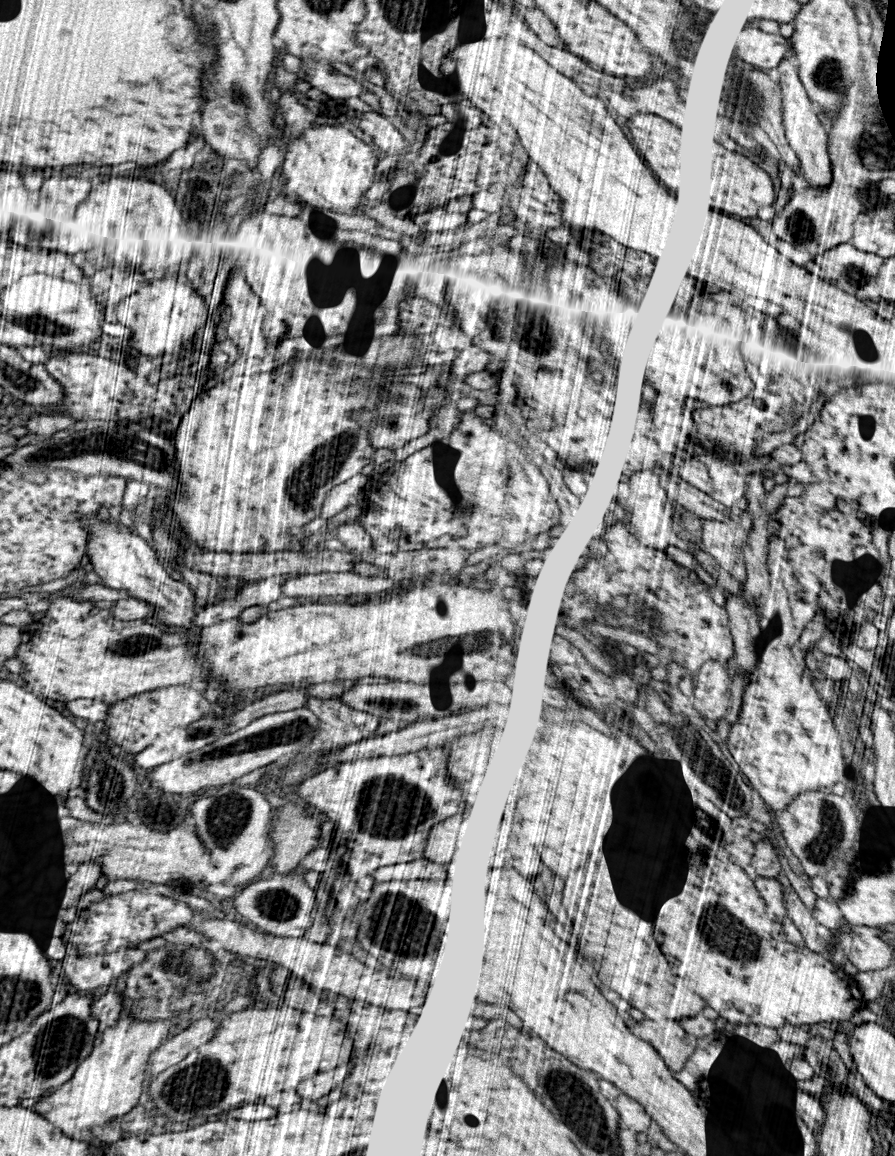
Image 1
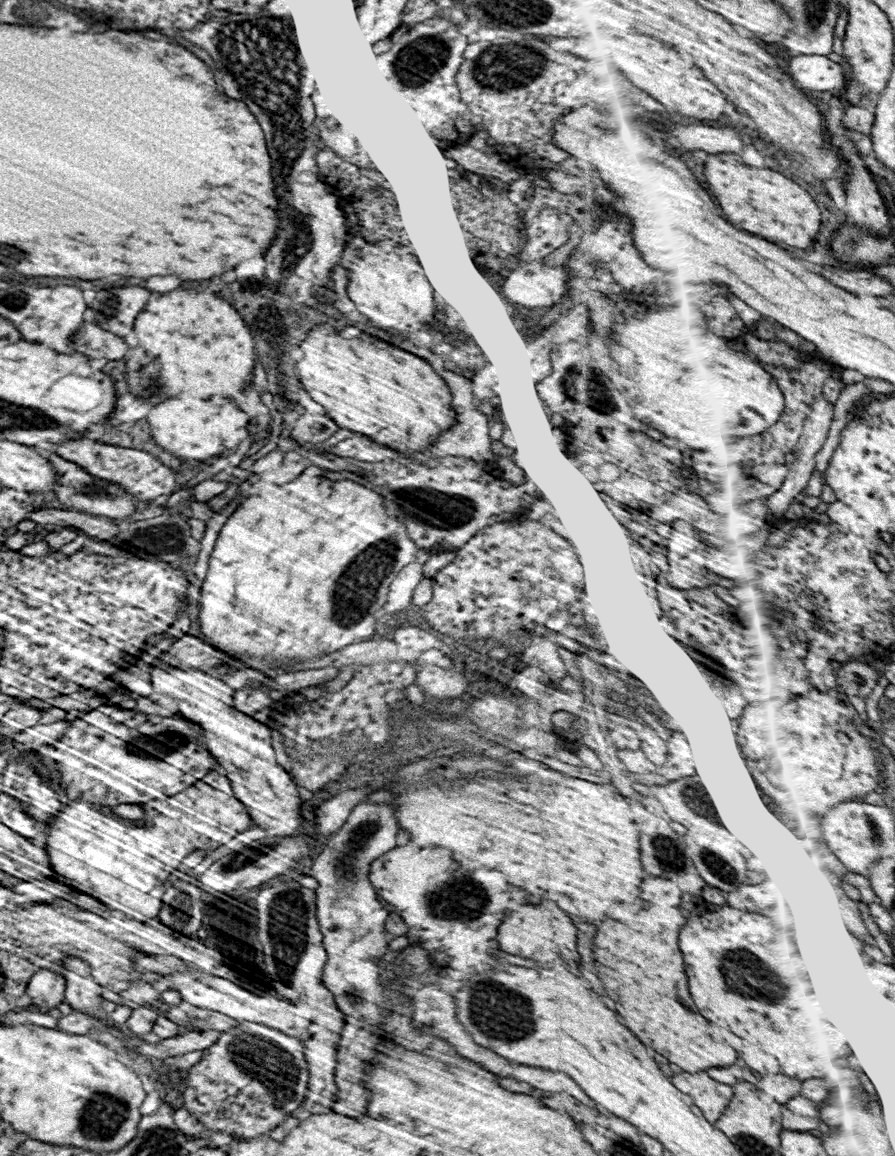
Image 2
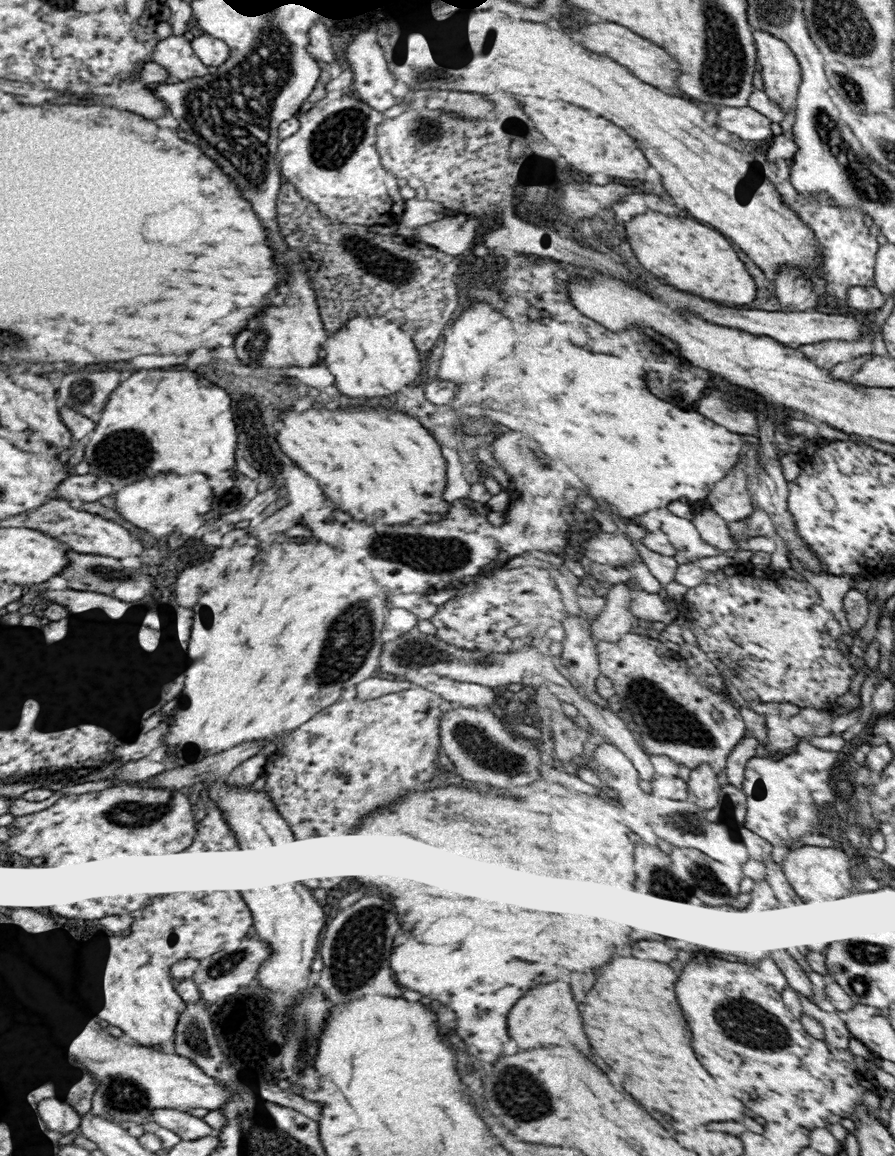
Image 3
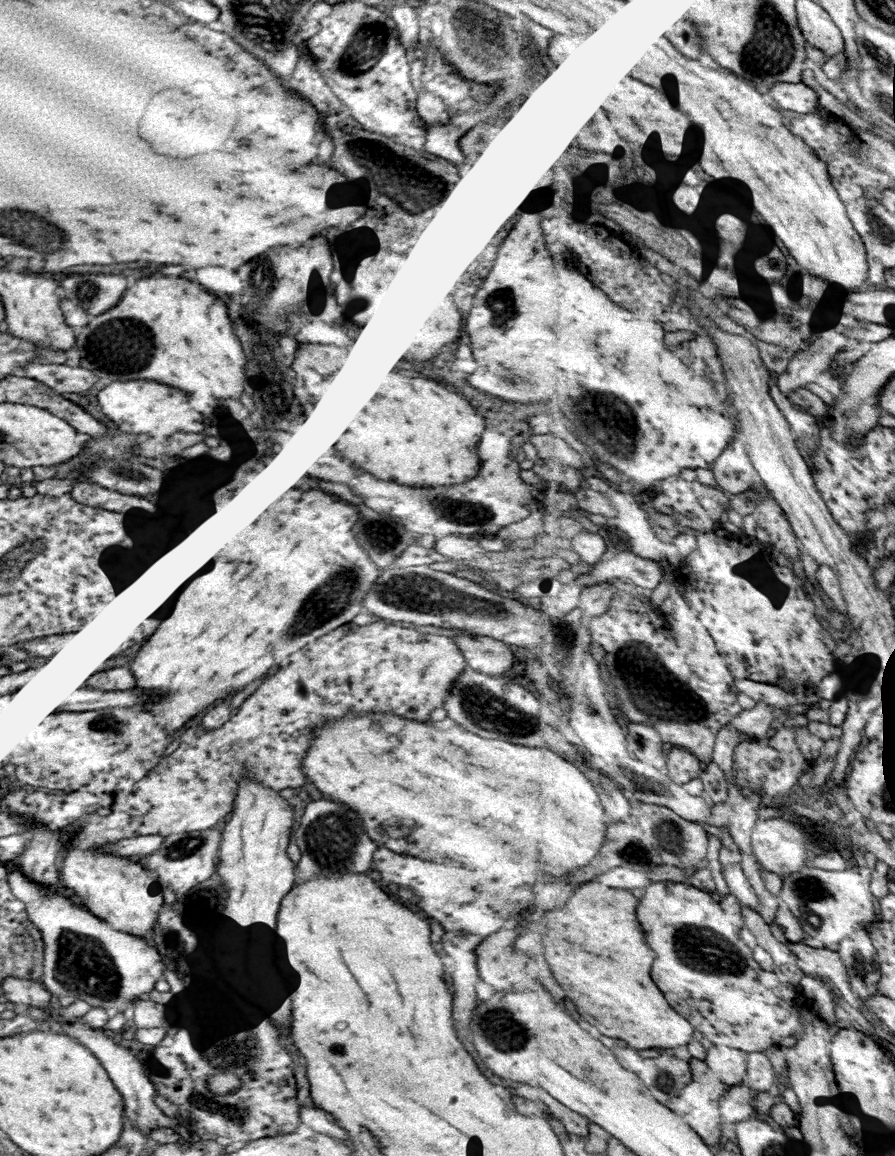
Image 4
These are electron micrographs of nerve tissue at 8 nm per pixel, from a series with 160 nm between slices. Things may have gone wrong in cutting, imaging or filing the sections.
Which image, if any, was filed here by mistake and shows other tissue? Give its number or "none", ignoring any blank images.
none

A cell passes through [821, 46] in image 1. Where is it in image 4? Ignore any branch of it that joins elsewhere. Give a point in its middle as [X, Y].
[819, 29]

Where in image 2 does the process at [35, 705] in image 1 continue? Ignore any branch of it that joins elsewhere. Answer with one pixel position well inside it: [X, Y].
[124, 866]

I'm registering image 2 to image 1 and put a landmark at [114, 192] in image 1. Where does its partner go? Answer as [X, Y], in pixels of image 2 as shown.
[168, 294]

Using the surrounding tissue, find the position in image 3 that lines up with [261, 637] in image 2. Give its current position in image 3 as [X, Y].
[256, 693]

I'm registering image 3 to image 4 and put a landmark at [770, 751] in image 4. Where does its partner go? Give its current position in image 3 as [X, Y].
[777, 775]

